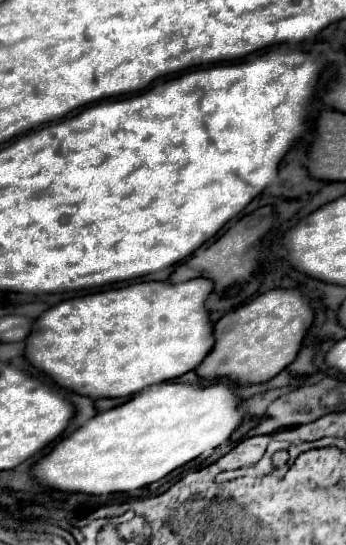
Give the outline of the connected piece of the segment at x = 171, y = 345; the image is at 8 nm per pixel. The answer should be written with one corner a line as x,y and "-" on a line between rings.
197,277
185,283
133,283
121,289
109,289
67,299
47,309
27,337
25,357
57,385
89,397
125,397
153,383
171,381
201,365
213,349
213,323
205,307
213,291
213,281

